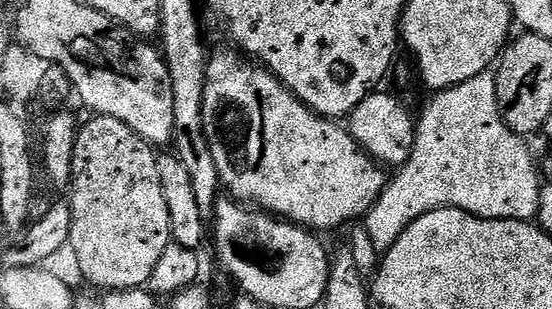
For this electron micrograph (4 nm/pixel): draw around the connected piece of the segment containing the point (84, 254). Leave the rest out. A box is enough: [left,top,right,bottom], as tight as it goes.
[68,115,172,293]

